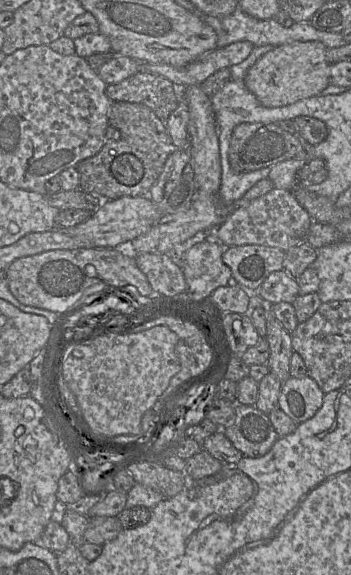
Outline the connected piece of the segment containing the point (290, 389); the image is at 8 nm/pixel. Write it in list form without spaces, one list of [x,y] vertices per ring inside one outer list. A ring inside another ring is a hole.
[[[309,375],[289,377],[282,383],[278,406],[297,424],[312,418],[323,404],[325,393]]]

